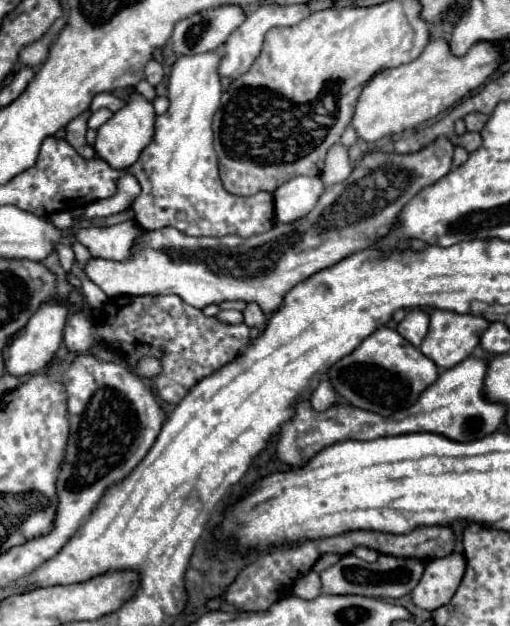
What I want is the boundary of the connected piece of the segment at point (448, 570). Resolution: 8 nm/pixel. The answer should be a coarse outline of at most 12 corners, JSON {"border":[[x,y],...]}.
{"border":[[465,556],[435,558],[413,590],[413,604],[437,610],[451,602]]}

